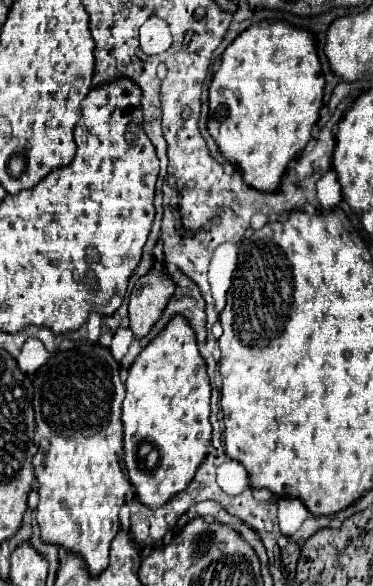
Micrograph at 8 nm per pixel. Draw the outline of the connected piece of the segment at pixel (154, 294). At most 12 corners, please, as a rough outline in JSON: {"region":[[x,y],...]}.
{"region":[[165,270],[143,276],[129,300],[129,328],[145,338],[171,292]]}

